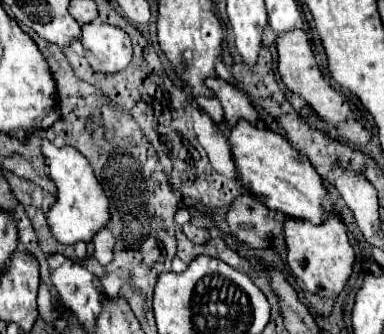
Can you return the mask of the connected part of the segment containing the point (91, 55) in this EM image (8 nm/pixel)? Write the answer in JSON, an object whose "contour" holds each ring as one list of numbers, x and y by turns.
{"contour":[[88,23,82,27,84,57,94,71,112,75,132,61,130,37,114,25]]}

